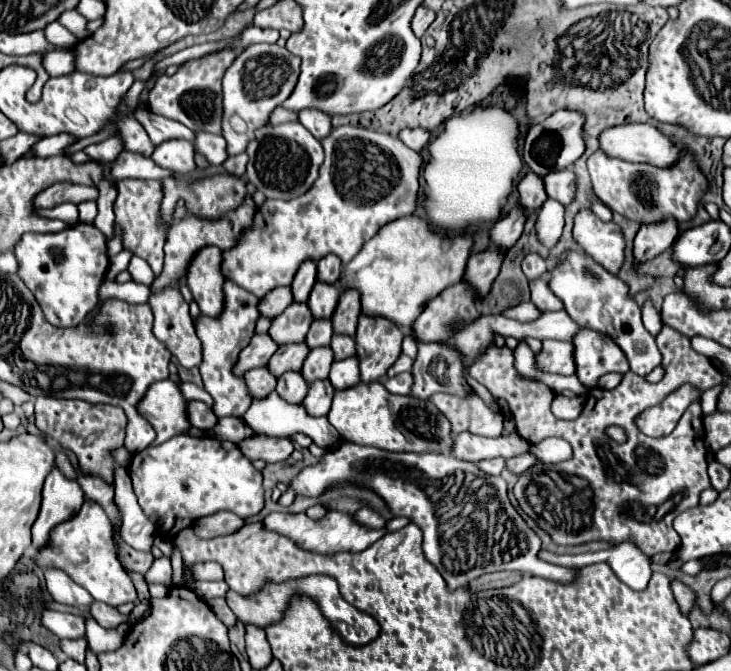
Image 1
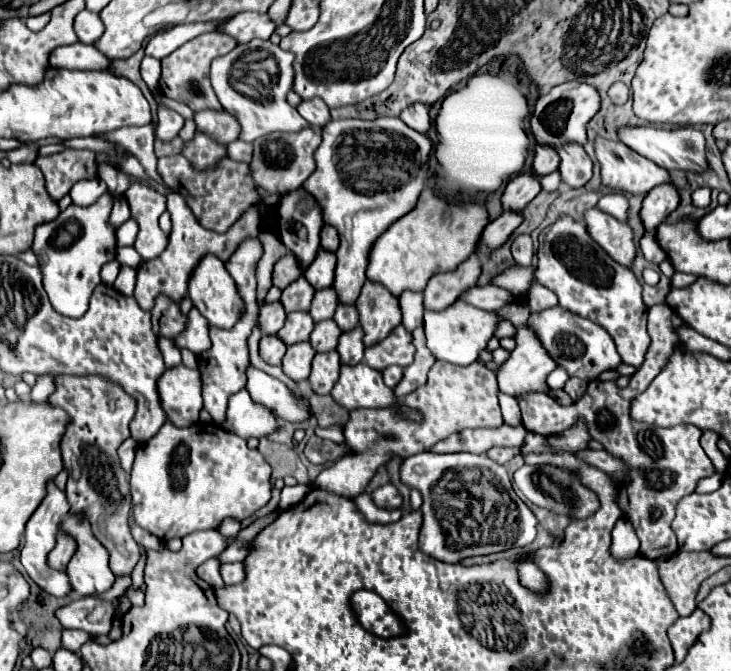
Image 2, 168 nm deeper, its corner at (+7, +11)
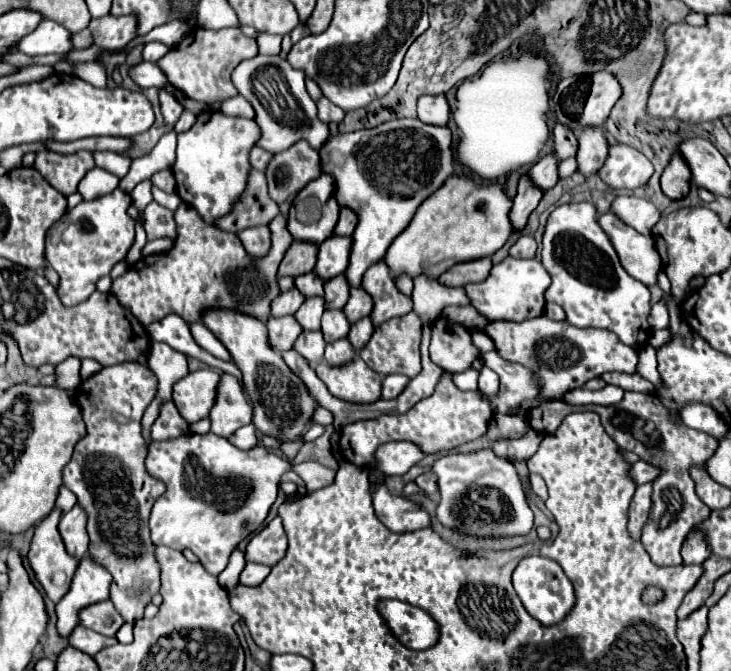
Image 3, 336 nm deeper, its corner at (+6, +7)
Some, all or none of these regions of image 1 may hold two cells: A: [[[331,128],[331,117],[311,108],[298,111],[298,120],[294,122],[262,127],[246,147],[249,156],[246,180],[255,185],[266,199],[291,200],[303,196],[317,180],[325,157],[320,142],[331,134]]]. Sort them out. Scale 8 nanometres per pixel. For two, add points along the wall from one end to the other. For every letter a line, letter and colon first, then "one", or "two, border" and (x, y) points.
A: two, border (298, 119), (309, 131), (319, 142)

